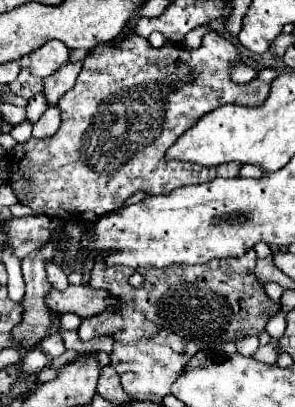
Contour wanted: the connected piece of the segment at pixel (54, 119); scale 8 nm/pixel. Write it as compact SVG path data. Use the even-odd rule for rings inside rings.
M52 106L48 108L42 118L34 124L34 130L32 130L32 136L34 138L48 138L52 136L60 126L60 108L58 106Z

